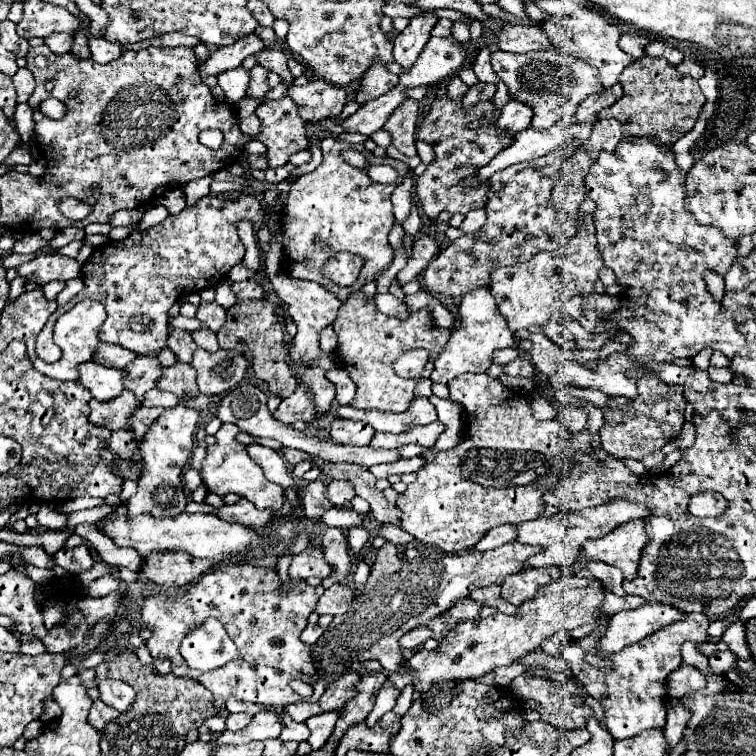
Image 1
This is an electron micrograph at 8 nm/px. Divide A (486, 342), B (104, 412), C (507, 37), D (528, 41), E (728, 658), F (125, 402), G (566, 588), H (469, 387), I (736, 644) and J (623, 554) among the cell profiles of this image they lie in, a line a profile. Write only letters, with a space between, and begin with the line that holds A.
A
B F
C D
E
G
H
I
J

